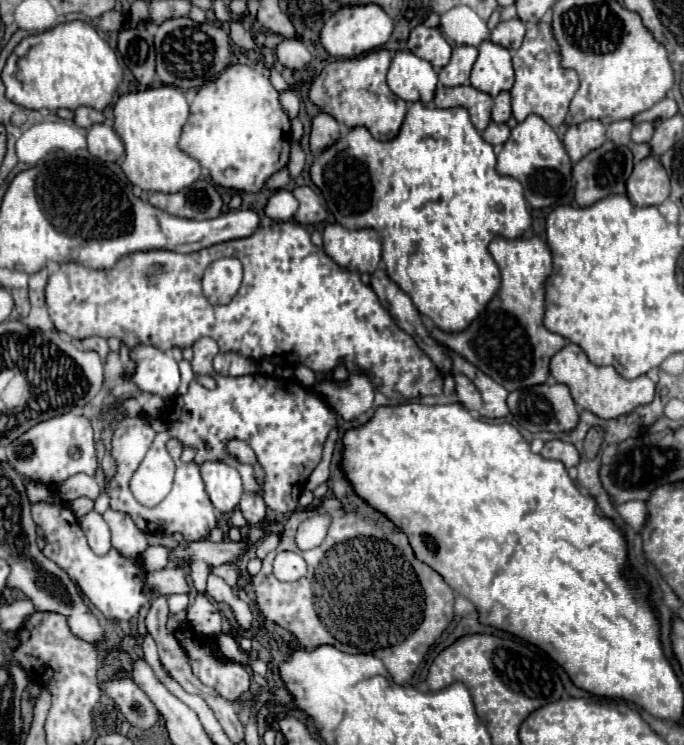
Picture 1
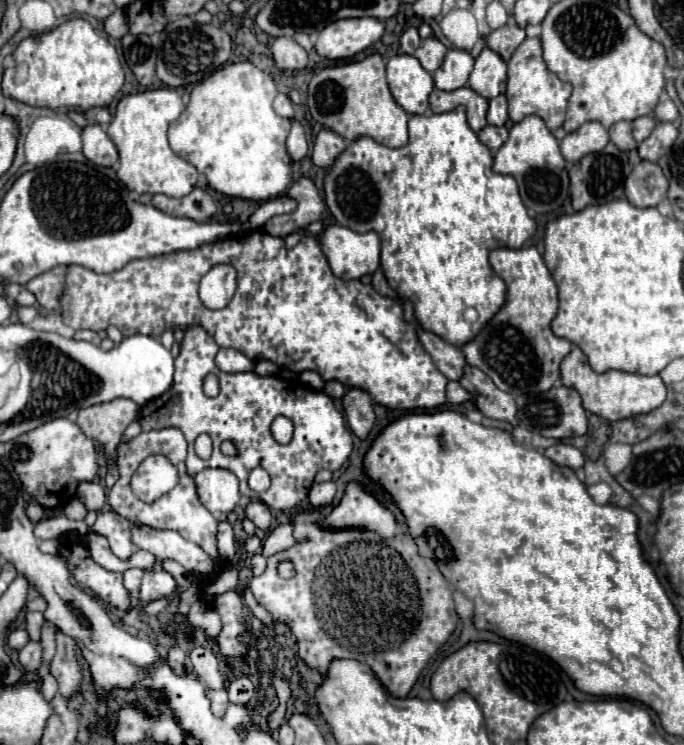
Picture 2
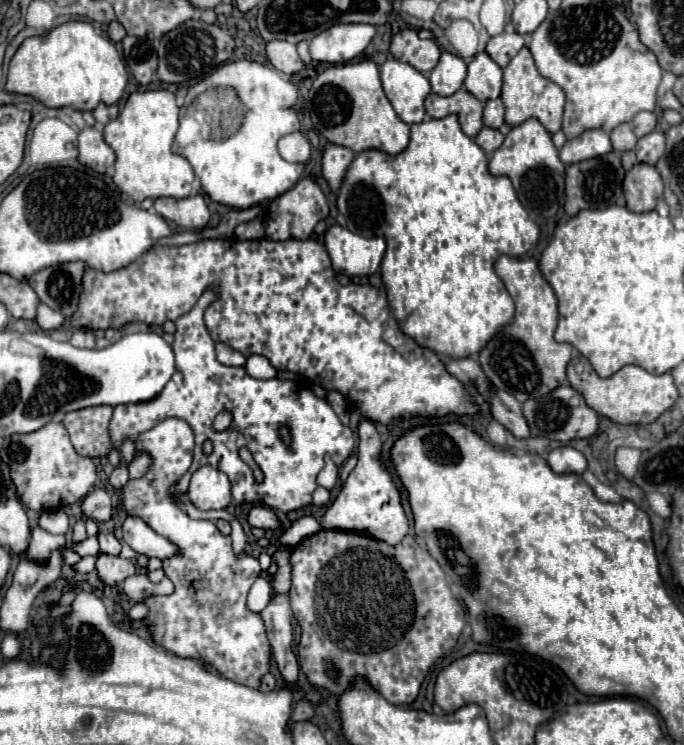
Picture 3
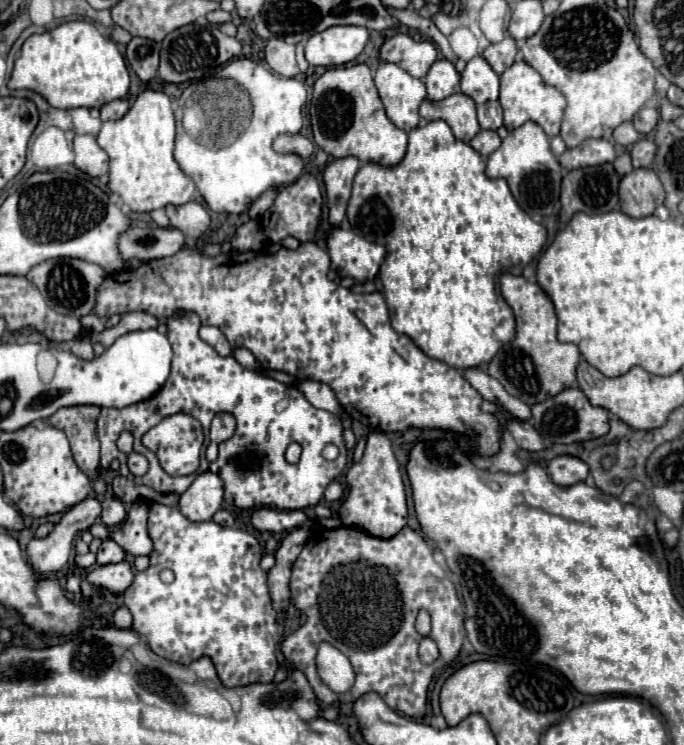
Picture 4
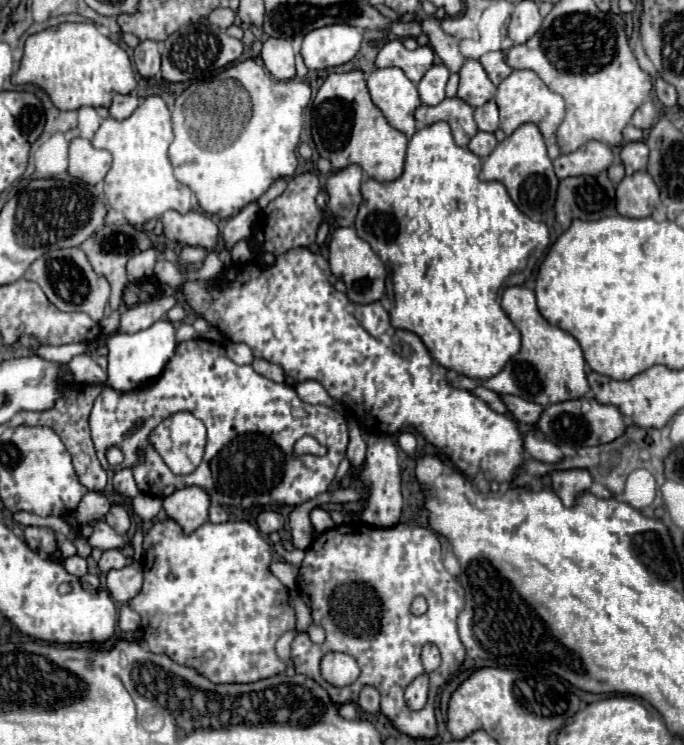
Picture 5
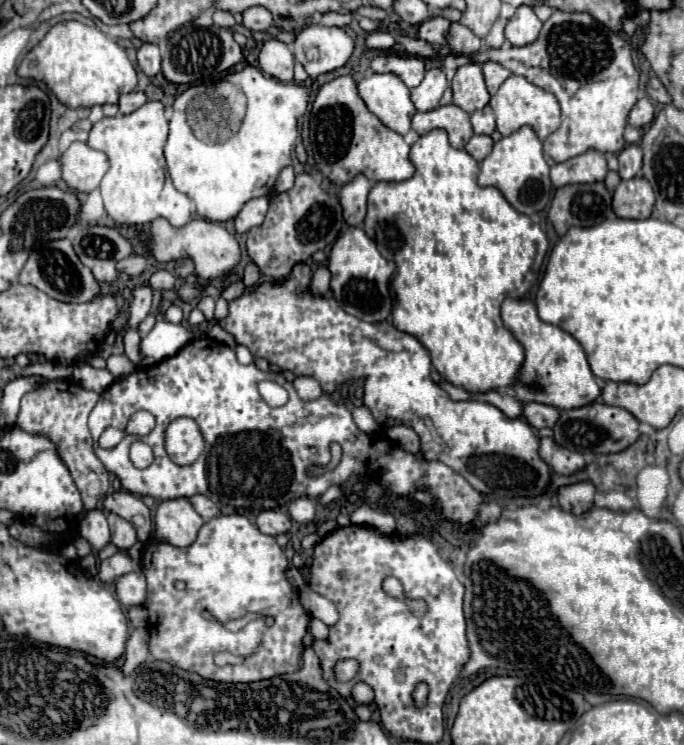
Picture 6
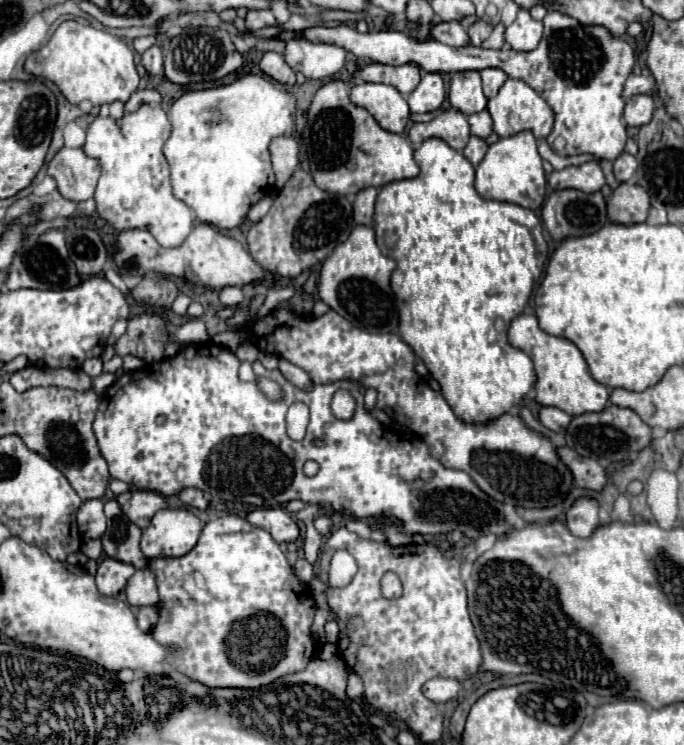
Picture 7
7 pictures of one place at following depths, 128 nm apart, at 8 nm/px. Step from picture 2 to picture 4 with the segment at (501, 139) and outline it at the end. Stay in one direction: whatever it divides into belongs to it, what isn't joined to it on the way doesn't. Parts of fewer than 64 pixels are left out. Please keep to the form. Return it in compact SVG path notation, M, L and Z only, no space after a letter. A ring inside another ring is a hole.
M480 130L480 132L470 140L470 146L486 158L486 156L490 156L490 154L500 146L500 138L498 138L498 134L492 132L492 130Z

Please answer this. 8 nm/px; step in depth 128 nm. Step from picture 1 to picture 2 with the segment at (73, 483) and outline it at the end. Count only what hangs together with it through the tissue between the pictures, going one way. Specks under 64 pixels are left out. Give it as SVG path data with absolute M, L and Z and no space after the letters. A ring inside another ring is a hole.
M96 482L80 484L80 488L78 488L78 498L80 498L80 502L86 506L86 510L102 512L104 506L106 506L104 486L102 486L102 484L96 484Z

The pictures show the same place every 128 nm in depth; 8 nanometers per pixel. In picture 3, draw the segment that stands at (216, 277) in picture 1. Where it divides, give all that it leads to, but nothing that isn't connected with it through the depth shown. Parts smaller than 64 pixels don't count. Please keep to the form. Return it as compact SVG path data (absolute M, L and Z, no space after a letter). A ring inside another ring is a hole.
M210 290L204 292L204 296L196 302L196 306L174 322L176 332L174 332L172 348L176 354L178 372L170 378L164 390L148 402L124 404L114 408L110 428L108 428L112 448L120 450L124 440L136 440L140 432L150 430L154 424L162 422L168 416L182 416L182 420L186 420L194 428L196 448L194 448L194 462L190 470L176 484L170 486L172 494L184 496L184 492L188 490L190 476L200 466L210 464L222 470L230 478L232 500L236 500L238 504L264 504L278 512L292 512L302 506L308 506L312 504L312 492L318 488L316 476L324 468L324 454L330 454L332 462L336 466L342 466L354 448L354 434L348 426L342 426L342 422L330 408L330 404L314 396L310 388L304 390L292 380L280 380L280 378L256 380L256 378L250 378L240 366L234 368L234 366L220 364L214 354L214 340L210 338L202 320L202 312L212 300L214 300L214 294ZM226 408L232 412L232 418L234 418L230 430L234 430L240 436L236 440L236 448L246 446L252 452L254 462L260 466L264 474L264 480L260 484L254 480L252 468L240 460L238 452L232 452L226 448L230 430L212 432L214 416ZM282 426L290 430L290 448L284 444L278 432ZM206 440L212 440L212 446L214 446L210 456L206 456L202 450ZM238 472L244 472L244 480L234 482Z

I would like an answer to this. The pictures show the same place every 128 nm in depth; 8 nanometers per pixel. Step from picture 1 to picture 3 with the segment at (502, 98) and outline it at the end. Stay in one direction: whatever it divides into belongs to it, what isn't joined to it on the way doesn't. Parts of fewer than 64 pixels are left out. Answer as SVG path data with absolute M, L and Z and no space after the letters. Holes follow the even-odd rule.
M500 98L488 100L484 104L484 126L500 128L504 124L504 104Z

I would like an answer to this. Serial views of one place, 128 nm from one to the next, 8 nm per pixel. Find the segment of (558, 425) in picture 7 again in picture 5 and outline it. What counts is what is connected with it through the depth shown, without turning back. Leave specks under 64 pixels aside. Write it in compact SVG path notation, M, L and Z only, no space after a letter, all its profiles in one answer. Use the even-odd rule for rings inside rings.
M502 396L502 400L506 402L508 410L512 412L512 416L518 420L518 422L524 422L524 424L538 424L542 412L544 412L544 406L536 404L536 402L528 402L528 400L520 400L518 396Z

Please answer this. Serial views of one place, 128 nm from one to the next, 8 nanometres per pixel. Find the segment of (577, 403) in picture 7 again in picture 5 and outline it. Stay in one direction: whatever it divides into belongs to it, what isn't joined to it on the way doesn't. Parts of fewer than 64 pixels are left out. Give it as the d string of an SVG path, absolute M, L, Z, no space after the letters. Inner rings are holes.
M524 286L506 288L502 294L502 310L512 320L512 324L520 330L522 348L512 360L502 368L500 374L492 376L486 382L474 382L470 378L456 378L462 382L462 388L474 388L482 384L498 394L512 394L548 408L548 404L558 404L564 400L578 400L590 392L590 384L586 378L586 360L582 356L582 348L574 336L564 332L558 326L548 324L536 306L536 296L532 290Z

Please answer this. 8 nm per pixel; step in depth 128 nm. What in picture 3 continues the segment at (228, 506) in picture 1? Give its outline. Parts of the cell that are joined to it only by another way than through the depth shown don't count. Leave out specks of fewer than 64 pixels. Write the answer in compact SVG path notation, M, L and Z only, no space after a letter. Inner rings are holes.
M202 466L192 474L186 496L198 510L222 510L230 502L230 480L224 472Z

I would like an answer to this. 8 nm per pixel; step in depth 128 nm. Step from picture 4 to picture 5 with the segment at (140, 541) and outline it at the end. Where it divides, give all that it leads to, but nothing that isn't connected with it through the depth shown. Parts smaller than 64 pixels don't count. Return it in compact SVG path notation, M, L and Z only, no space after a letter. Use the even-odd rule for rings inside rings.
M138 494L136 496L136 514L142 518L142 522L152 520L158 514L160 508L162 508L162 498L148 496L148 494ZM96 520L92 522L92 534L88 538L88 544L92 548L112 550L112 548L122 548L126 544L126 538L118 536L104 520Z

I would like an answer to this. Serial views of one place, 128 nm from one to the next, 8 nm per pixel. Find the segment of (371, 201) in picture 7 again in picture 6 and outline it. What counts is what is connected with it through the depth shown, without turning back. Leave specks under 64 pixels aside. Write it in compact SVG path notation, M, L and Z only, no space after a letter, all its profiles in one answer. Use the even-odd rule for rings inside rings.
M356 176L352 184L342 186L340 202L344 208L344 220L350 226L362 226L366 218L366 206L368 206L368 194L372 184L364 176Z

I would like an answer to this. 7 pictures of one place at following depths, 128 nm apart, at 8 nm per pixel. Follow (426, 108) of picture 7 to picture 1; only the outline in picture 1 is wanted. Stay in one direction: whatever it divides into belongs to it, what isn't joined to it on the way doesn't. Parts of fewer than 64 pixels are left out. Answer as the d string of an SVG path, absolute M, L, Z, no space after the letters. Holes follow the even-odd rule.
M456 46L452 50L450 62L440 70L438 78L442 86L462 86L468 84L472 66L476 62L478 50L474 46Z

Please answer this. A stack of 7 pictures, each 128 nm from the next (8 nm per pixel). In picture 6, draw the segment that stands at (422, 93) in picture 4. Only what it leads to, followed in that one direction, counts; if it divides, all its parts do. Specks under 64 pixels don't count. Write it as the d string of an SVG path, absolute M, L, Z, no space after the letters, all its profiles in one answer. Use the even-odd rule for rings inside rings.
M366 76L358 82L358 94L368 110L376 114L386 128L398 134L406 134L410 130L410 120L416 114L416 108L410 100L410 90L398 76Z

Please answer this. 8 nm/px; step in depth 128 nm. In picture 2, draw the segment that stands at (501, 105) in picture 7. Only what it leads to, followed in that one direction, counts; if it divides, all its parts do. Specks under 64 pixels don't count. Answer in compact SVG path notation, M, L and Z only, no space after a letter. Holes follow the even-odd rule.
M526 38L508 62L506 98L508 98L508 116L510 116L510 120L520 122L528 114L538 114L546 122L548 130L554 132L564 122L570 92L572 92L570 84L562 82L556 74L546 70L546 64L542 60L540 40L538 38Z

